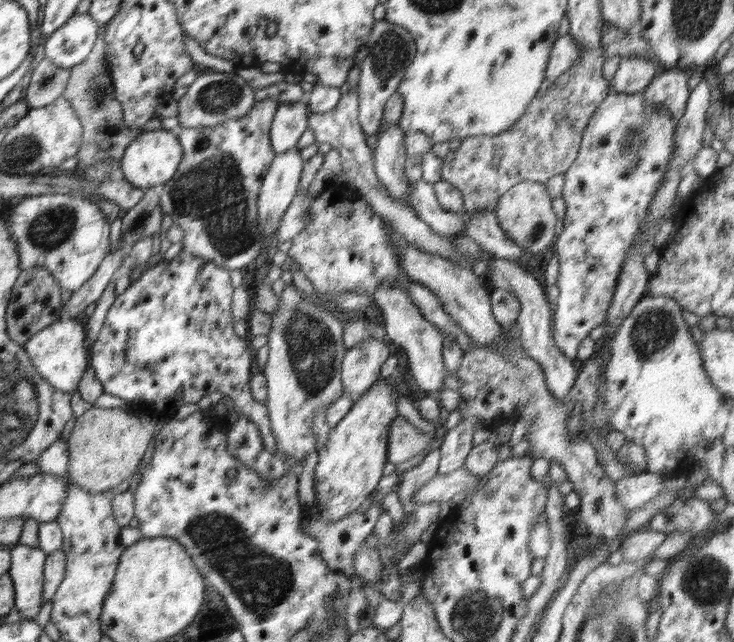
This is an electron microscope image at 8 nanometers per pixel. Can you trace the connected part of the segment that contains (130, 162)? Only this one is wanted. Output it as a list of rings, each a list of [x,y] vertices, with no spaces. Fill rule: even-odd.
[[[160,129],[156,131],[139,131],[137,137],[130,142],[121,158],[122,178],[132,186],[148,189],[151,186],[163,185],[176,172],[183,157],[183,150],[176,131]]]

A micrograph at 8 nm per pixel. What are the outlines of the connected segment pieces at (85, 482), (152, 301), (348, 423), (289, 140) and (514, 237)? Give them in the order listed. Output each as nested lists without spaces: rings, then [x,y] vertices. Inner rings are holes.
[[[92,407],[76,419],[70,438],[68,438],[68,477],[78,487],[91,493],[106,493],[107,490],[115,490],[138,468],[142,457],[148,450],[153,438],[154,428],[157,422],[154,418],[136,418],[133,411],[126,412],[120,407],[100,408]]]
[[[182,249],[171,260],[164,259],[150,266],[115,298],[103,325],[98,329],[97,339],[88,348],[89,364],[94,369],[95,377],[102,383],[104,393],[131,403],[135,398],[176,398],[182,404],[194,404],[206,394],[222,392],[234,400],[232,411],[256,423],[266,450],[285,461],[288,455],[280,453],[276,445],[276,435],[272,435],[270,430],[265,403],[254,401],[250,394],[250,367],[254,350],[250,347],[249,339],[240,338],[233,329],[235,320],[231,313],[232,295],[230,270],[214,264],[211,259],[194,256]]]
[[[380,378],[366,392],[358,396],[348,414],[330,431],[325,450],[318,451],[318,464],[314,469],[314,487],[320,519],[326,523],[336,522],[353,514],[373,492],[381,478],[383,469],[388,462],[388,446],[390,446],[391,422],[398,416],[395,400],[398,398],[396,389],[387,385],[392,378]]]
[[[306,100],[280,103],[270,129],[270,148],[278,155],[297,146],[302,133],[307,129],[310,112]]]
[[[519,182],[507,190],[498,201],[495,213],[501,229],[509,240],[522,247],[526,252],[538,254],[555,243],[554,229],[557,216],[551,205],[551,194],[547,185],[540,182]]]

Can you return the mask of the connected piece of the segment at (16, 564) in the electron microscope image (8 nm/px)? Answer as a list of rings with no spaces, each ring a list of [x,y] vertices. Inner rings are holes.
[[[15,543],[10,546],[10,577],[14,581],[15,606],[24,619],[32,620],[42,608],[44,560],[47,554],[39,548]]]

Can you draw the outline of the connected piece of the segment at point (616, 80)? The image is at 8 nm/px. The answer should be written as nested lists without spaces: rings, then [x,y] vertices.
[[[643,56],[622,58],[609,84],[610,92],[634,94],[642,92],[657,74],[657,64]]]

